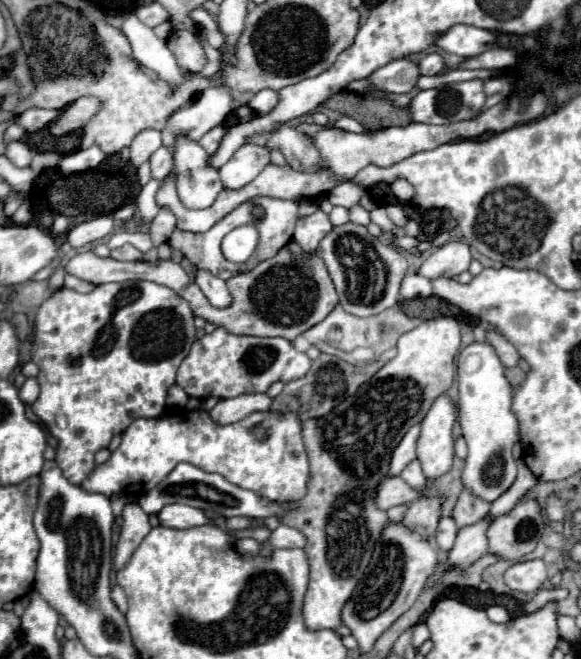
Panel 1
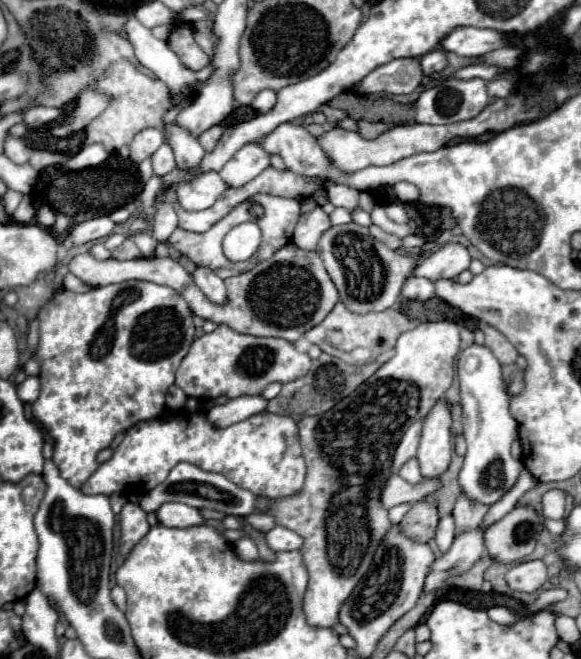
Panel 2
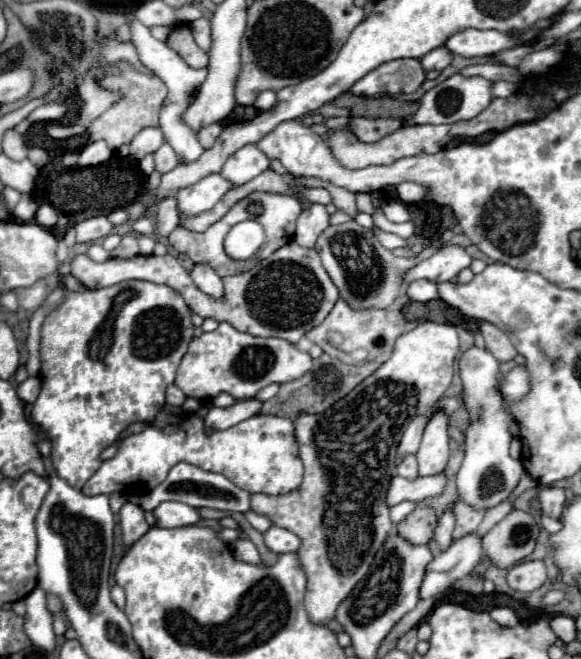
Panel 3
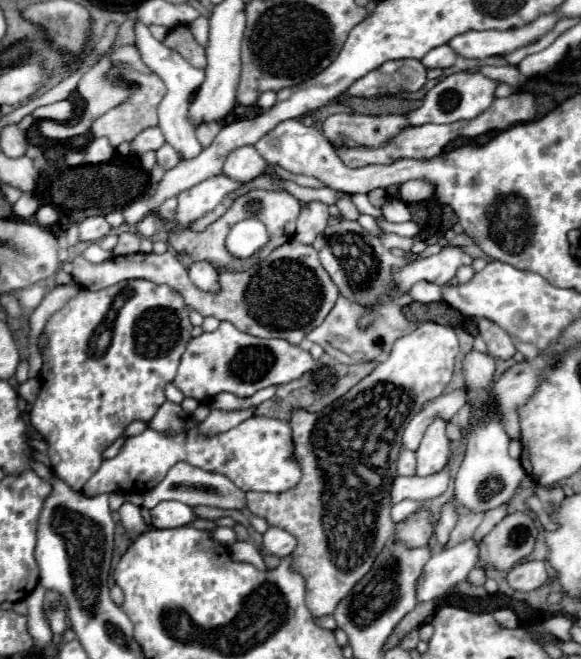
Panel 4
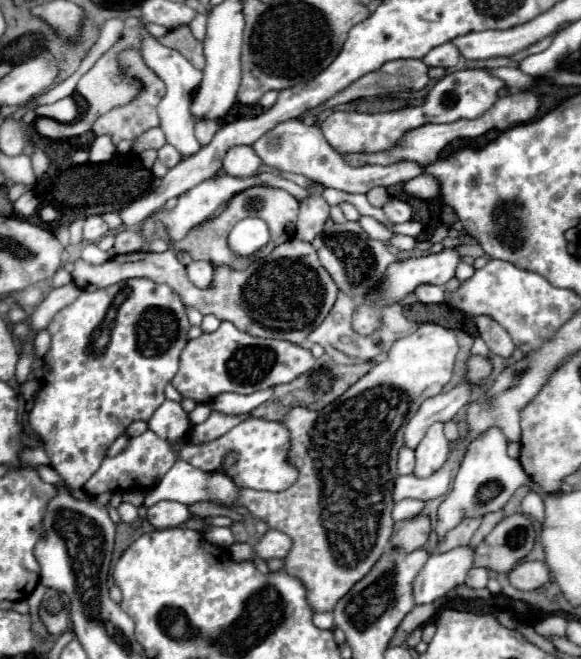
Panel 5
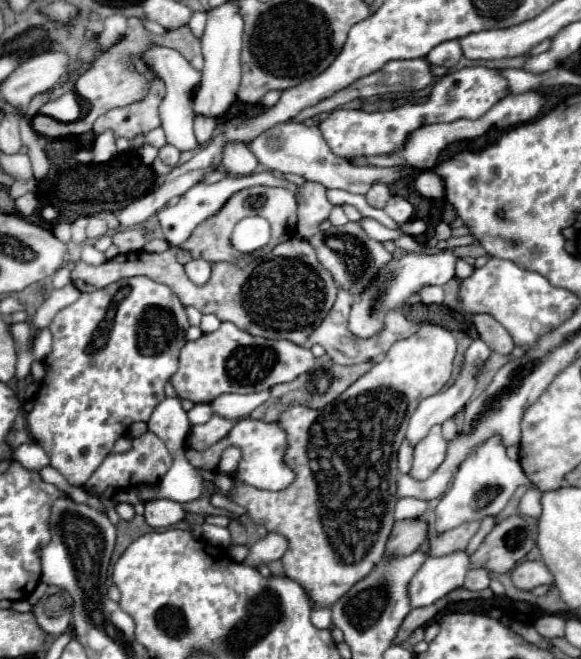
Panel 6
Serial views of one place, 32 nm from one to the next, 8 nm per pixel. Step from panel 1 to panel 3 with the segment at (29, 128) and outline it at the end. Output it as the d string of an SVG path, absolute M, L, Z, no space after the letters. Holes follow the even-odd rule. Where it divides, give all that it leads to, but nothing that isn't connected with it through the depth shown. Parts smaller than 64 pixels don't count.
M46 104L46 106L38 106L36 110L32 110L28 114L30 124L46 124L46 122L56 122L60 118L64 118L66 114L66 104Z

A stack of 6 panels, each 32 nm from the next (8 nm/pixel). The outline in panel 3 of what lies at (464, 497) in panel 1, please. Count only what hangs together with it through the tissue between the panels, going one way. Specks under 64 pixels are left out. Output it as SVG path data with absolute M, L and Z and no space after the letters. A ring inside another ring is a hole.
M456 502L454 506L458 506L458 524L454 528L454 540L458 540L460 536L466 536L478 528L486 510L484 508L480 508L480 510L472 508L464 502Z

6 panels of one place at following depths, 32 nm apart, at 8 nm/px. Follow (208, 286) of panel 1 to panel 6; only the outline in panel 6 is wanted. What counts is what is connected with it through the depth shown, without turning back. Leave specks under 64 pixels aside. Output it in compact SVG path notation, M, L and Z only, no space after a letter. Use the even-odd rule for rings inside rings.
M192 260L184 266L188 278L198 284L198 286L204 286L208 280L210 280L210 272L212 272L212 264L210 262L204 262L204 260Z

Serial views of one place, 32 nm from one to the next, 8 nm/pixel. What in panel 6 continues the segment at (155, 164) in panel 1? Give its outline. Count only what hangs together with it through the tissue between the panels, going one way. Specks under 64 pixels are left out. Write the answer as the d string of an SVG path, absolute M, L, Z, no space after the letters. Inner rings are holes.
M166 144L164 148L160 148L158 158L160 158L164 164L168 164L168 166L176 166L176 164L180 162L180 152L178 152L172 144Z

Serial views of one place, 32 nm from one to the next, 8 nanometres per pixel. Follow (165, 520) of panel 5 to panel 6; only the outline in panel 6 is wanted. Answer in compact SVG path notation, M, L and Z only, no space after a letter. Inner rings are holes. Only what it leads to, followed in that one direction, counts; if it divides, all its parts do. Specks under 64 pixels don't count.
M154 500L152 504L146 504L144 518L152 528L170 528L186 518L186 508L182 504L176 504L172 500Z

